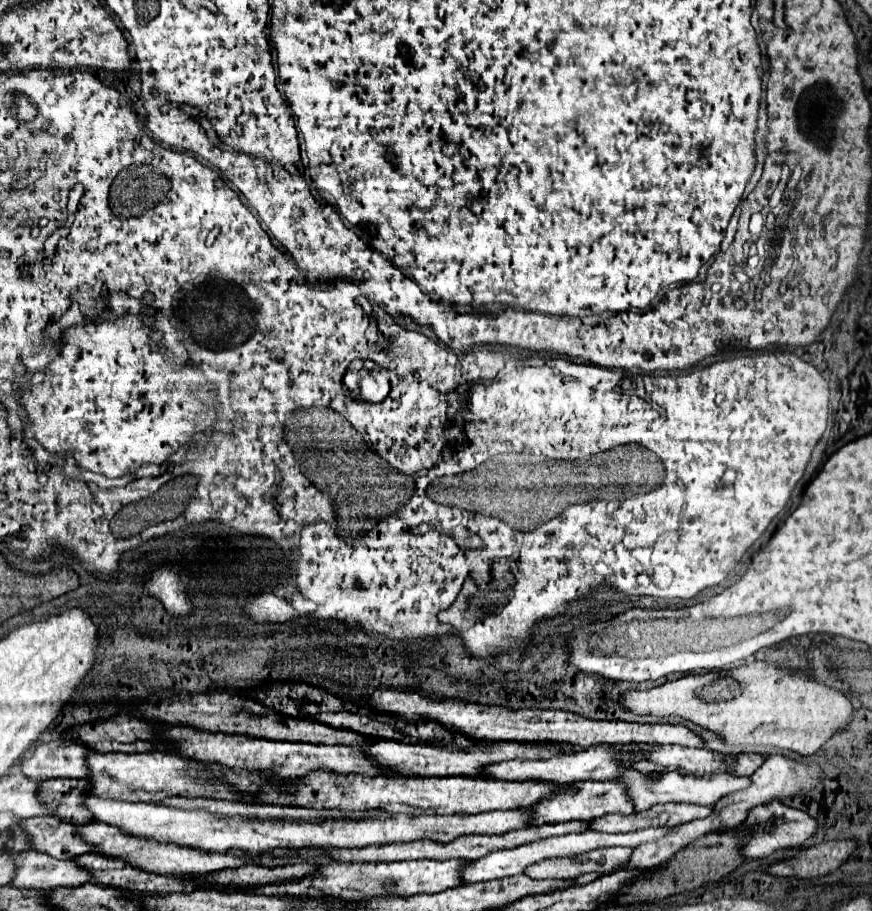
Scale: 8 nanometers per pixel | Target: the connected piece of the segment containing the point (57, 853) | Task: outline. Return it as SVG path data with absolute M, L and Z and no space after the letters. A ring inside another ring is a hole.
M57 816L27 818L21 820L21 826L27 830L31 846L37 852L45 852L57 860L69 860L93 852L93 844L77 834L77 826Z

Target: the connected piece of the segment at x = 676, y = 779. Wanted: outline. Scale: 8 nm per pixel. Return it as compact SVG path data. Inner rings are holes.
M623 770L619 780L625 784L627 796L635 812L641 812L645 808L651 808L653 804L665 804L665 802L691 802L691 804L701 804L701 806L713 806L721 796L749 786L749 778L733 776L729 772L717 772L717 774L705 774L705 776L663 772L657 780L649 780L649 774L641 774L637 770Z

